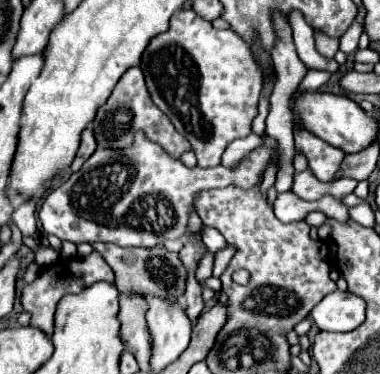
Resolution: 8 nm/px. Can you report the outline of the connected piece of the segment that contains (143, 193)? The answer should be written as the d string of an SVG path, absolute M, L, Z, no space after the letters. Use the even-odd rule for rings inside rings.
M136 132L136 138L132 146L124 150L114 150L114 148L98 148L86 162L84 166L70 174L60 186L50 190L50 194L44 198L44 204L40 208L40 222L48 234L58 236L60 240L70 240L74 244L80 242L112 242L118 246L142 246L142 248L152 248L164 240L176 240L182 238L188 232L188 212L194 206L194 200L198 192L202 190L220 189L228 184L240 186L240 188L252 188L256 186L264 170L274 154L274 146L278 142L270 136L266 136L264 146L260 150L254 150L238 168L228 170L224 166L216 168L188 168L180 160L172 158L164 148L156 142L150 142L144 132Z

